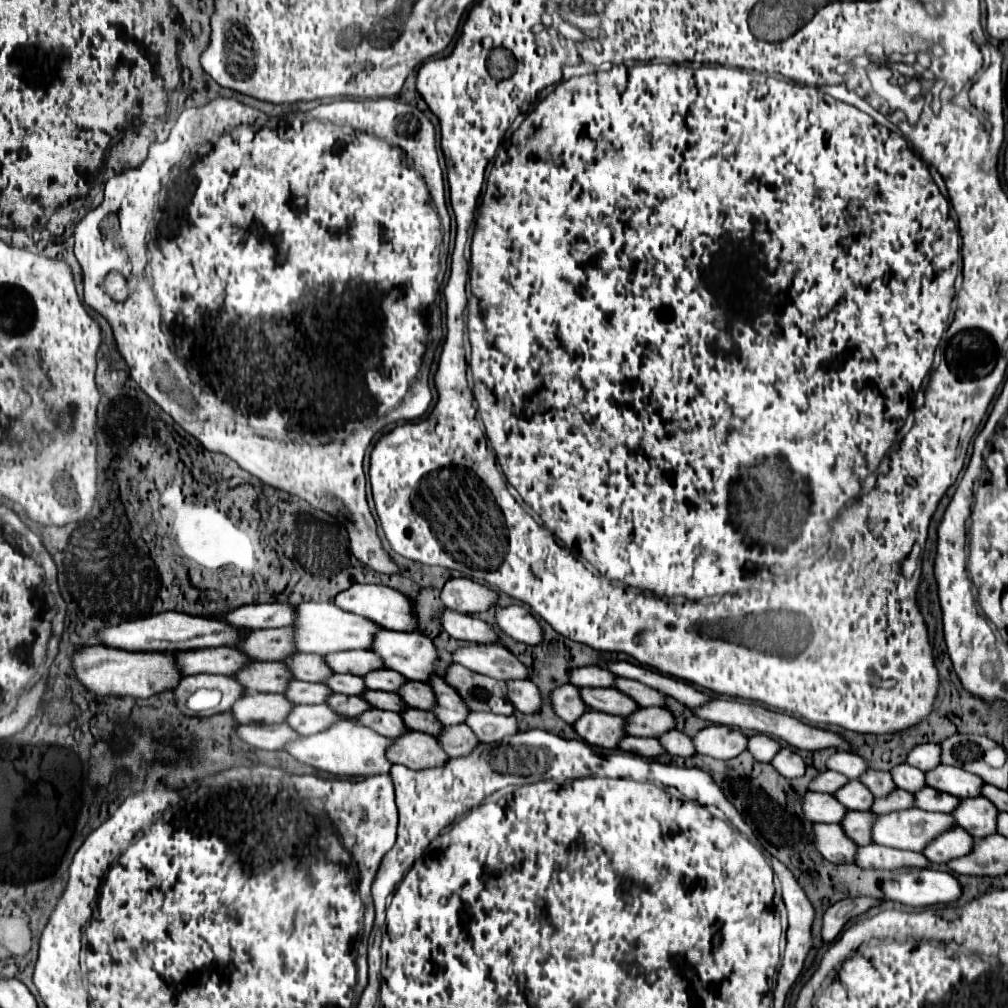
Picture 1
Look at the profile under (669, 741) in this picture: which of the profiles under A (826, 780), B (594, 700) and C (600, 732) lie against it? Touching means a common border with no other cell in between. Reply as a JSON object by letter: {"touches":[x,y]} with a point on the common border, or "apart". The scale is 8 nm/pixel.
{"A":"apart","B":"apart","C":"apart"}

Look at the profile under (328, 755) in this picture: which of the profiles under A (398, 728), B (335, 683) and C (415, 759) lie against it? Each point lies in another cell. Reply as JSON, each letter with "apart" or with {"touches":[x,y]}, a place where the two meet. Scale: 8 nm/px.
{"A":{"touches":[372,729]},"B":"apart","C":{"touches":[385,753]}}

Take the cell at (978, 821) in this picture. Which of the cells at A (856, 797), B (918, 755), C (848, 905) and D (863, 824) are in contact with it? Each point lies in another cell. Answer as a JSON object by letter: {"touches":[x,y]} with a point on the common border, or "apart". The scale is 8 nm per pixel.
{"A":"apart","B":"apart","C":"apart","D":"apart"}

